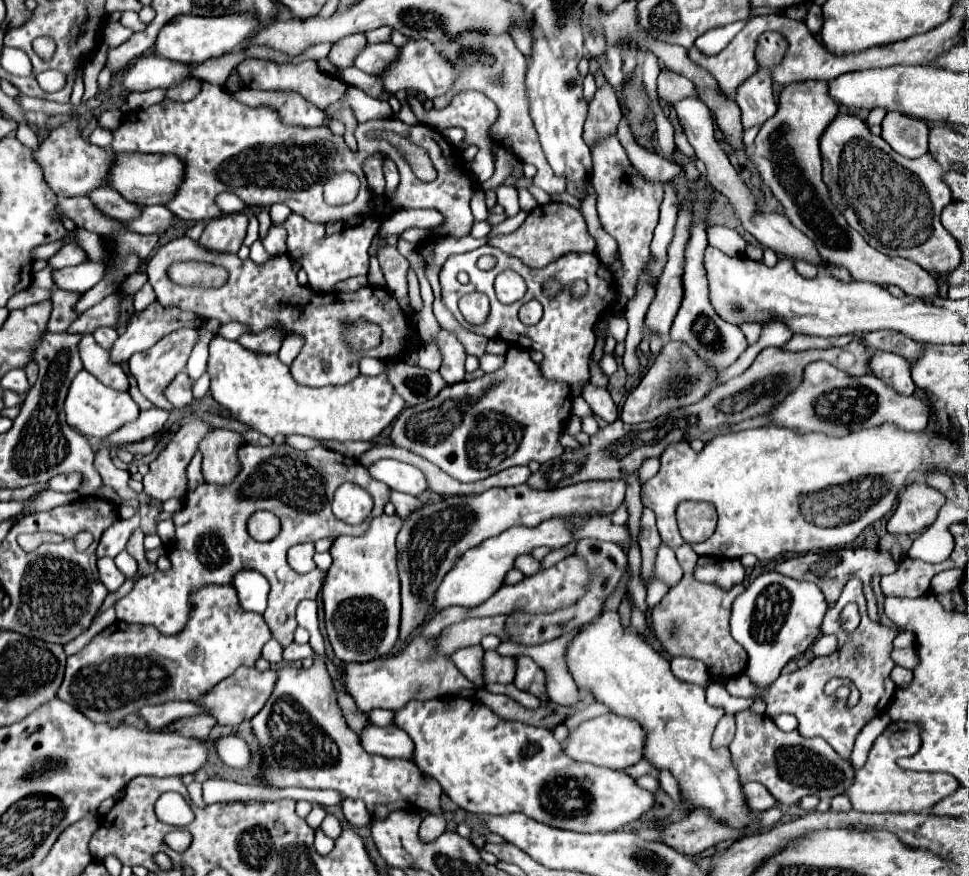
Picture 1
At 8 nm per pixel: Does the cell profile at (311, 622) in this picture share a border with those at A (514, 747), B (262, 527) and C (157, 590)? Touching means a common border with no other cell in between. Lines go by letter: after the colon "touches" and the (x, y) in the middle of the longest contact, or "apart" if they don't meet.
A: touches (428, 775)
B: apart
C: touches (296, 609)

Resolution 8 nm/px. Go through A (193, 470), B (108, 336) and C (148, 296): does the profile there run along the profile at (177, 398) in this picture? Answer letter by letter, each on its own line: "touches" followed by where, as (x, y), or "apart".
A: apart
B: apart
C: apart

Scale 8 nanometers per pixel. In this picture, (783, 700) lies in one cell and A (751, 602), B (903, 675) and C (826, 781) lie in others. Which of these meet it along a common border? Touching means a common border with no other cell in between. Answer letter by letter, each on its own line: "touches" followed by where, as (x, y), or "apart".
A: touches (761, 687)
B: touches (891, 678)
C: touches (825, 741)

